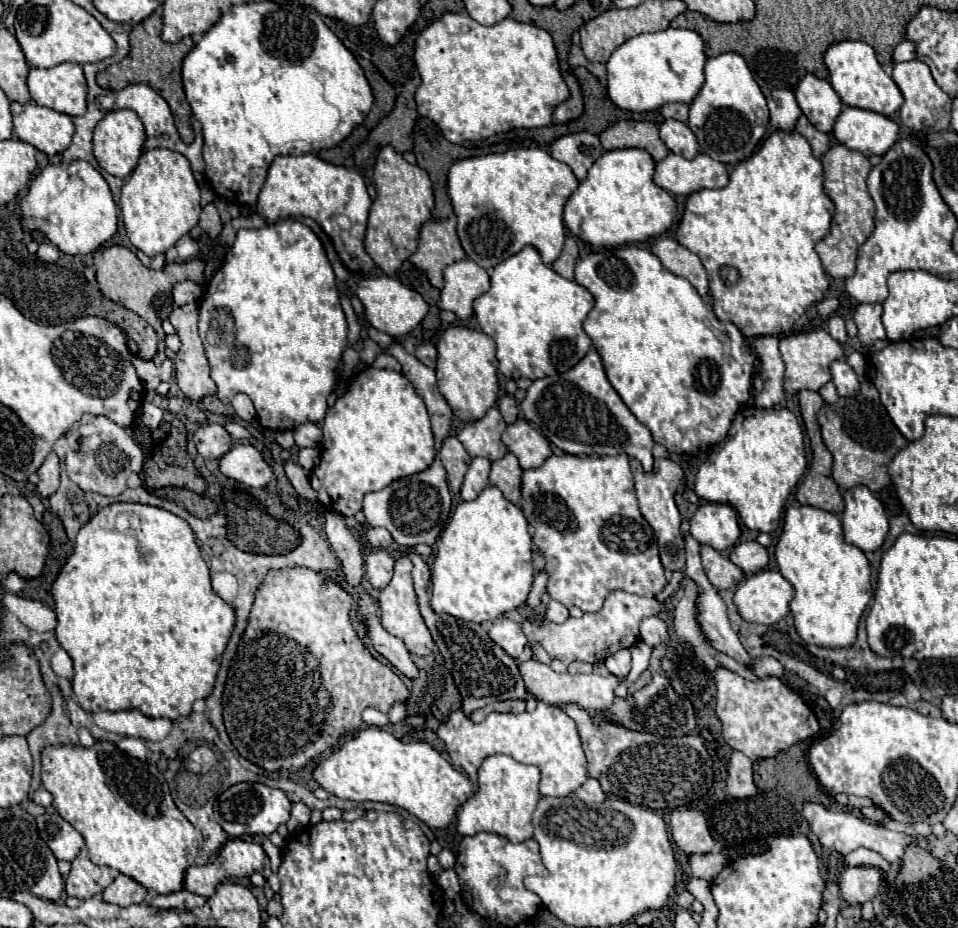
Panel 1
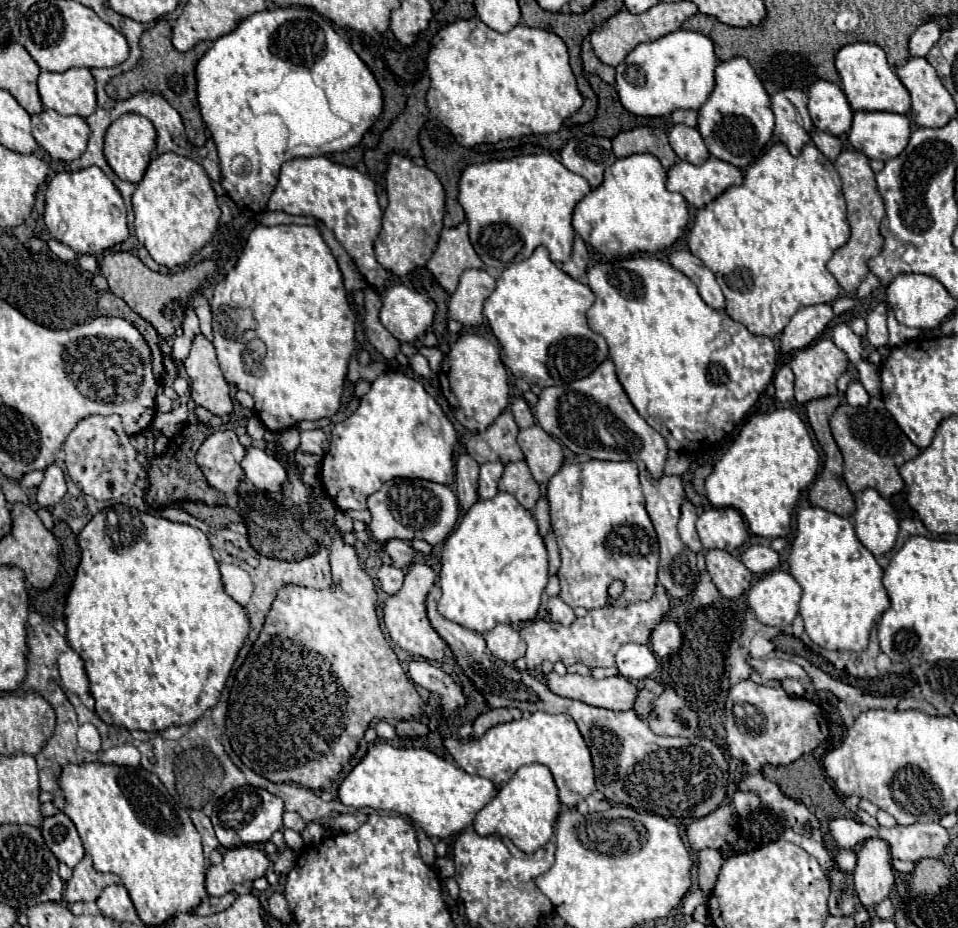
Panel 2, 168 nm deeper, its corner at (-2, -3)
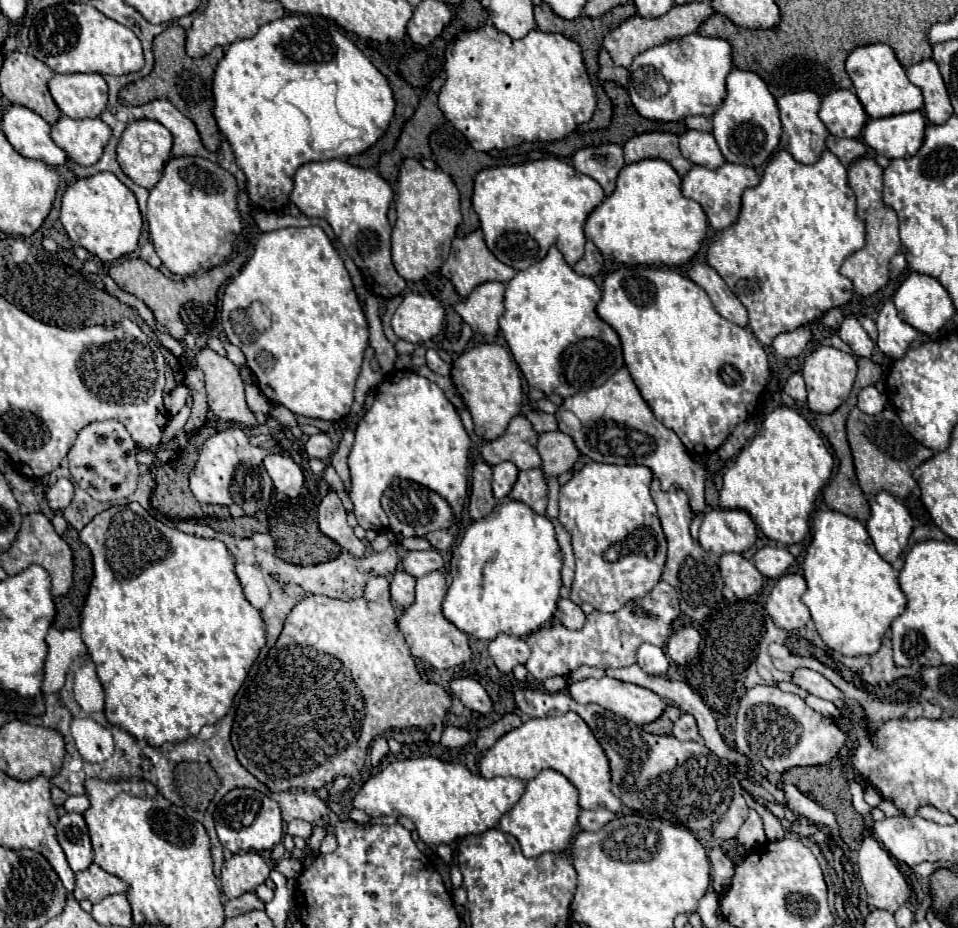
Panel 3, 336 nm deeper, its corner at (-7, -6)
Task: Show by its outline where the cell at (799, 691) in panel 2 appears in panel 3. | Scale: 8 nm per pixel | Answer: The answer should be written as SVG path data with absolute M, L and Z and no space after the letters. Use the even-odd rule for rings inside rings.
M808 694L808 696L804 698L804 702L806 702L810 708L814 708L816 712L820 712L820 714L824 714L824 716L828 716L828 718L838 718L838 716L840 716L840 710L838 710L832 702L828 702L828 700L822 700L822 698L816 698L816 696Z

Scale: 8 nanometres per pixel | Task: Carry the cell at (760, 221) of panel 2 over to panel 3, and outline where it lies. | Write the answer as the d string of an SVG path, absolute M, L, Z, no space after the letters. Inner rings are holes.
M778 150L764 168L758 186L742 194L736 224L716 232L708 244L706 260L722 276L728 288L748 310L748 326L754 336L770 346L772 340L788 330L818 320L826 310L844 306L852 298L852 282L838 270L846 256L864 246L864 222L856 216L856 198L846 184L846 166L824 150L818 162L800 164L790 152Z

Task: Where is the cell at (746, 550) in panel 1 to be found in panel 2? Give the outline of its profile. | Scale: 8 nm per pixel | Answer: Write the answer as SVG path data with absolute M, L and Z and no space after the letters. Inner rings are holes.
M753 545L741 555L741 563L755 575L765 575L779 565L779 555L771 547Z

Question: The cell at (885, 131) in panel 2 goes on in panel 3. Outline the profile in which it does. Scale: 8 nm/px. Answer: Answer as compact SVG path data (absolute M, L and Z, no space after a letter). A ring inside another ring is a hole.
M920 110L886 118L870 118L862 130L862 140L876 154L890 160L910 158L924 140L924 116Z

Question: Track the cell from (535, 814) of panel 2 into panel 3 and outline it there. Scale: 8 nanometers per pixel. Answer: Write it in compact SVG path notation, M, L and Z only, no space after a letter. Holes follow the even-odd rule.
M546 768L536 778L526 782L522 798L506 814L502 814L496 828L512 834L520 842L522 854L528 858L536 858L552 850L562 852L578 828L578 792L566 776Z

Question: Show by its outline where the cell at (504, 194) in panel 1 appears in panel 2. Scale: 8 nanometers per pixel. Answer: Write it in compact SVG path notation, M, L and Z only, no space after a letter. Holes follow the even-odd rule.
M541 153L469 165L461 175L457 199L465 209L467 223L469 223L469 237L477 255L489 267L489 273L497 277L507 265L529 259L539 245L545 245L549 249L551 261L555 261L557 265L567 261L573 249L573 235L575 235L571 225L573 209L589 191L591 187L585 177L569 171L552 154Z

